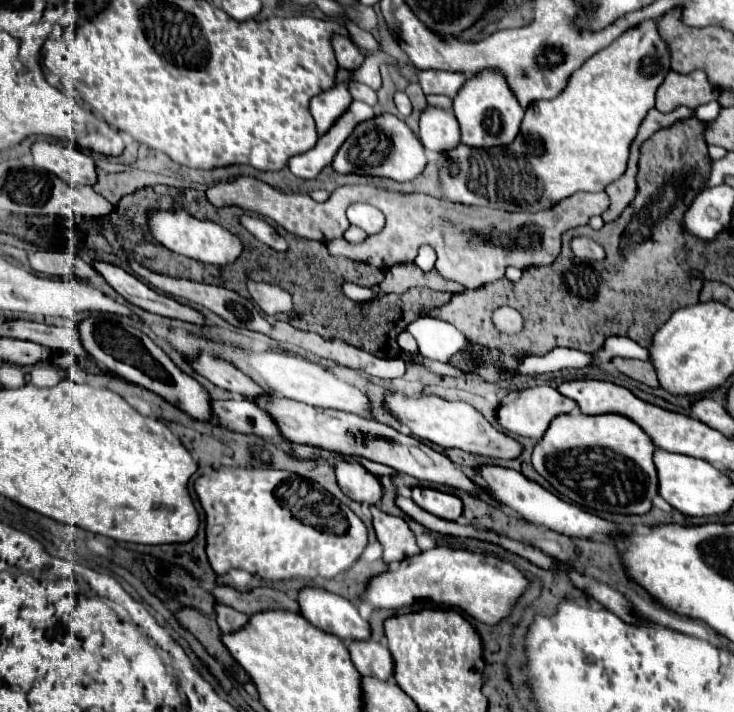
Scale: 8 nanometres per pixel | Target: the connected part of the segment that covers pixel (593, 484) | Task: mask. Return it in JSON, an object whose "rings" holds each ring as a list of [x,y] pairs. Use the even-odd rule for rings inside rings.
{"rings":[[[570,412],[554,418],[544,438],[536,444],[532,464],[562,496],[592,512],[646,514],[658,496],[658,474],[654,466],[654,442],[626,416],[588,416]]]}

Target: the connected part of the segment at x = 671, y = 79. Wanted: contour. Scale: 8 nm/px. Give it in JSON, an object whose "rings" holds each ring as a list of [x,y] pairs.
{"rings":[[[670,70],[656,92],[656,108],[660,112],[672,112],[678,106],[696,108],[710,100],[718,100],[718,90],[710,86],[706,74],[700,70],[690,74]]]}

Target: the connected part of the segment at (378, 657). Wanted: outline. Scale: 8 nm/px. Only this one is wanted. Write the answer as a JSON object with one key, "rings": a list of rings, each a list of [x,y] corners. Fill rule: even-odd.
{"rings":[[[354,640],[348,644],[352,664],[362,676],[374,676],[378,680],[392,678],[392,656],[386,646],[374,640]]]}

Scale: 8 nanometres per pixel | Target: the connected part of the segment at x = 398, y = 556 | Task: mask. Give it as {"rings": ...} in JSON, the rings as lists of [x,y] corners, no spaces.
{"rings":[[[370,506],[372,522],[376,530],[376,538],[384,548],[384,562],[400,562],[406,556],[414,556],[420,552],[414,534],[410,532],[408,524],[400,516],[390,516],[376,506]]]}

